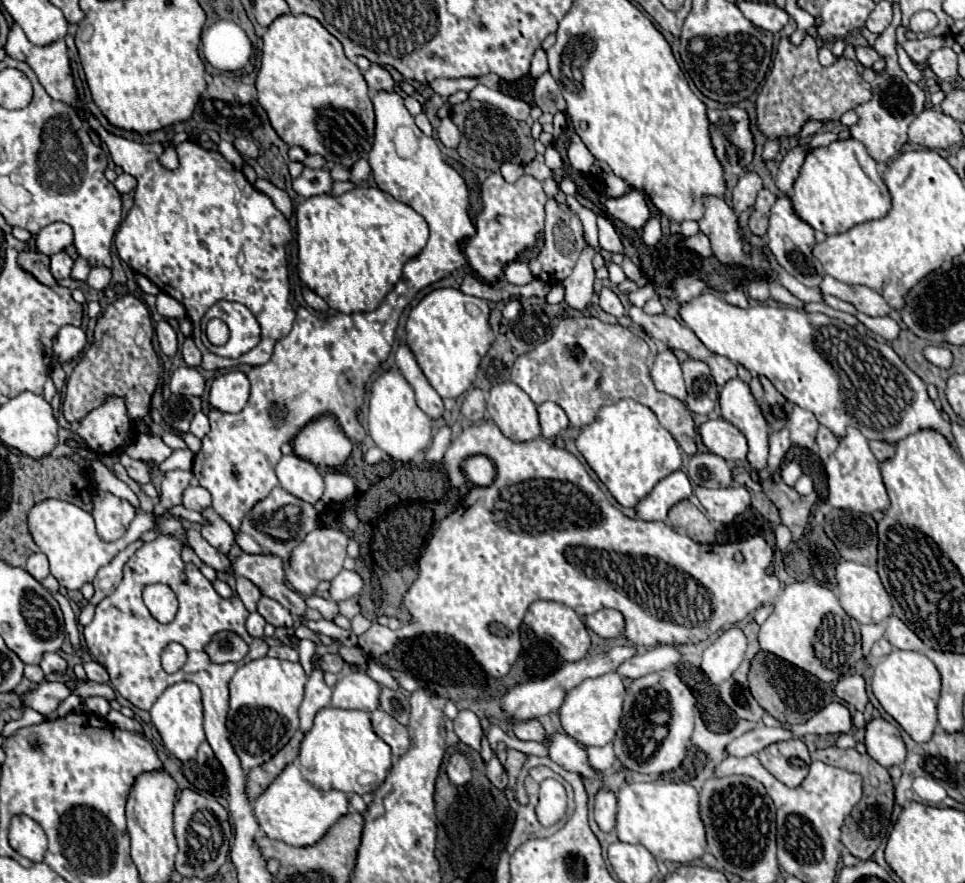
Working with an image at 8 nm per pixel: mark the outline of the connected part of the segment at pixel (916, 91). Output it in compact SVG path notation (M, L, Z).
M893 3L893 6L895 6L893 22L883 34L877 36L875 46L873 46L877 50L879 58L885 60L885 68L881 72L873 72L873 70L863 72L863 78L873 88L873 96L871 96L869 102L863 102L855 108L855 112L859 116L859 122L849 128L851 138L863 142L869 156L875 162L881 162L881 164L887 162L889 158L893 158L901 150L901 146L907 142L907 126L913 120L913 116L923 110L923 104L925 104L925 92L915 82L911 82L907 78L905 70L899 66L899 60L897 60L895 32L897 32L897 26L901 24L902 12L898 3Z

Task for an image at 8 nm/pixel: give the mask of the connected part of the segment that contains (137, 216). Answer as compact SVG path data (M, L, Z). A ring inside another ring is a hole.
M85 112L85 124L107 144L113 162L119 164L127 174L131 174L137 180L135 204L115 234L115 248L119 246L117 254L129 268L147 276L165 294L177 298L185 306L187 316L193 322L193 340L203 354L201 368L215 372L223 368L235 368L239 364L249 366L265 364L271 358L275 342L291 332L291 324L295 320L295 310L289 302L289 280L285 262L285 238L291 240L291 226L283 216L283 212L275 208L269 196L257 192L247 182L243 172L237 170L231 162L227 162L219 152L205 150L199 144L187 140L175 148L179 156L179 168L167 170L165 166L161 166L159 160L161 146L165 148L165 144L161 142L143 144L137 140L127 140L123 136L111 134L89 112ZM219 300L235 300L245 304L249 310L259 310L259 322L263 330L261 346L255 346L253 350L249 350L249 354L237 360L211 354L199 338L199 322L203 314Z

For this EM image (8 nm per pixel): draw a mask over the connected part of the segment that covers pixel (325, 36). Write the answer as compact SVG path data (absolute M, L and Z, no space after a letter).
M287 14L287 16L277 16L271 26L267 28L267 32L263 34L263 54L261 54L261 68L257 72L257 82L255 82L255 88L257 88L257 98L259 98L259 104L265 108L269 120L271 120L271 126L275 128L275 132L281 136L281 140L285 140L289 146L301 146L305 148L305 152L315 152L315 154L321 154L327 158L327 162L333 162L333 164L343 164L347 168L351 168L361 156L367 156L369 150L371 150L371 144L373 144L373 130L375 130L375 114L373 114L373 104L369 100L369 92L367 92L367 84L365 84L365 78L361 74L361 70L343 54L343 46L341 42L329 34L313 16L307 16L307 14L299 14L299 16L293 16L293 14Z

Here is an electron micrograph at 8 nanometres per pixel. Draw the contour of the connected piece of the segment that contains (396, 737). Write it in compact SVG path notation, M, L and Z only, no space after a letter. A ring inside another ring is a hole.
M381 708L371 712L371 722L373 722L373 732L391 746L393 758L399 758L401 754L407 752L409 732L403 724L399 724L391 714L383 712Z

